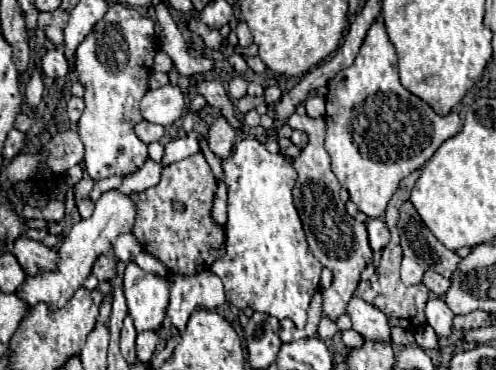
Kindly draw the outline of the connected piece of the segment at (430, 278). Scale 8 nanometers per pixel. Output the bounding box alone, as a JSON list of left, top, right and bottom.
[424,272,450,296]

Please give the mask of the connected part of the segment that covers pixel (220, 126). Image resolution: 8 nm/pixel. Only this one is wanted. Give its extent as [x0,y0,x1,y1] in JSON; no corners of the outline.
[208,116,236,158]

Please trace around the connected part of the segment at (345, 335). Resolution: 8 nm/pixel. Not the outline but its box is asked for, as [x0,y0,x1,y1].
[342,329,363,348]

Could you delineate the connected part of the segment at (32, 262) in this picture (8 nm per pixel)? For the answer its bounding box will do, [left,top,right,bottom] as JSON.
[12,236,56,274]

